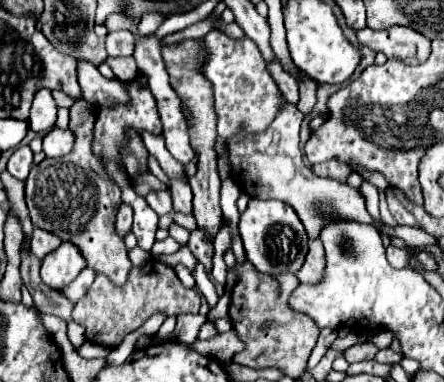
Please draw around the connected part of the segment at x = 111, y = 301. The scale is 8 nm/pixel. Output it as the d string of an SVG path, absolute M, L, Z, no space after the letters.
M151 258L141 268L133 266L123 286L115 286L105 274L97 274L93 286L75 304L73 320L85 328L85 336L89 342L101 346L119 346L121 340L129 332L137 330L153 312L167 312L169 316L187 312L195 314L199 312L199 302L199 294L195 290L187 290L171 266Z

